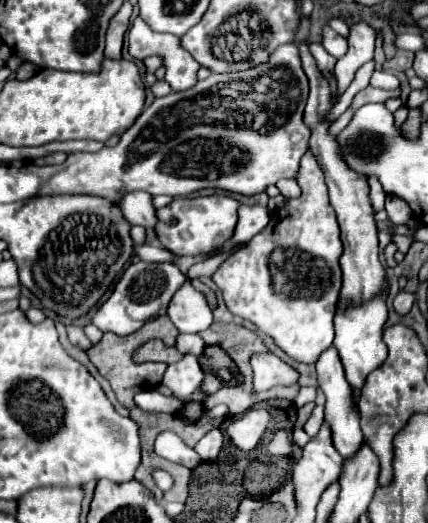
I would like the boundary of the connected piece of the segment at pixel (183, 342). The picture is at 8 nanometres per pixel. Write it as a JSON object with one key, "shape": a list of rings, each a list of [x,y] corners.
{"shape":[[[180,335],[176,341],[176,349],[180,353],[190,353],[190,355],[202,355],[206,343],[198,335]]]}

